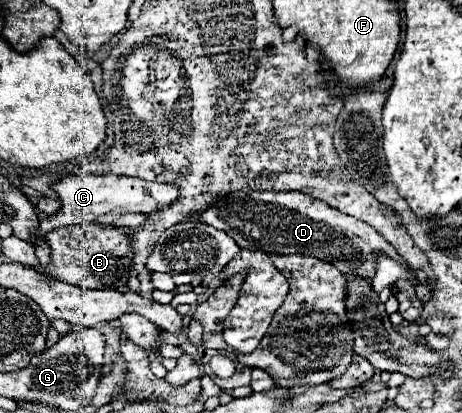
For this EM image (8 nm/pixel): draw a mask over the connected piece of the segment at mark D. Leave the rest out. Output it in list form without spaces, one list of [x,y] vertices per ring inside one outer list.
[[[234,191],[228,197],[216,201],[210,209],[198,215],[200,221],[226,231],[242,249],[266,251],[272,255],[300,253],[314,255],[336,265],[344,275],[372,277],[374,255],[384,253],[398,259],[404,267],[408,263],[396,253],[396,249],[368,223],[358,221],[346,213],[340,213],[326,203],[312,199],[304,193],[276,193],[276,191]]]

